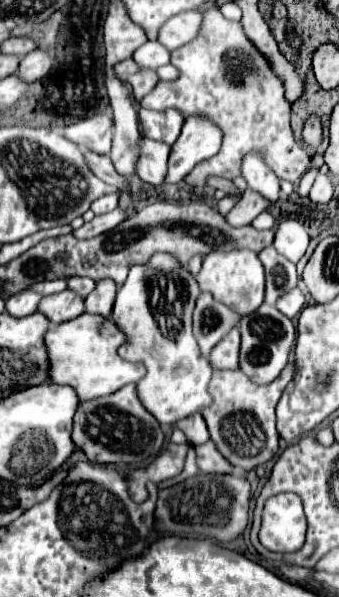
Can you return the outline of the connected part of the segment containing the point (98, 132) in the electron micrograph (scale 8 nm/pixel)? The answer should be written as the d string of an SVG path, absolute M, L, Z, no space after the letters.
M94 115L88 119L82 119L70 127L64 129L66 139L74 141L80 147L86 147L94 153L110 153L112 143L112 117L108 115Z

